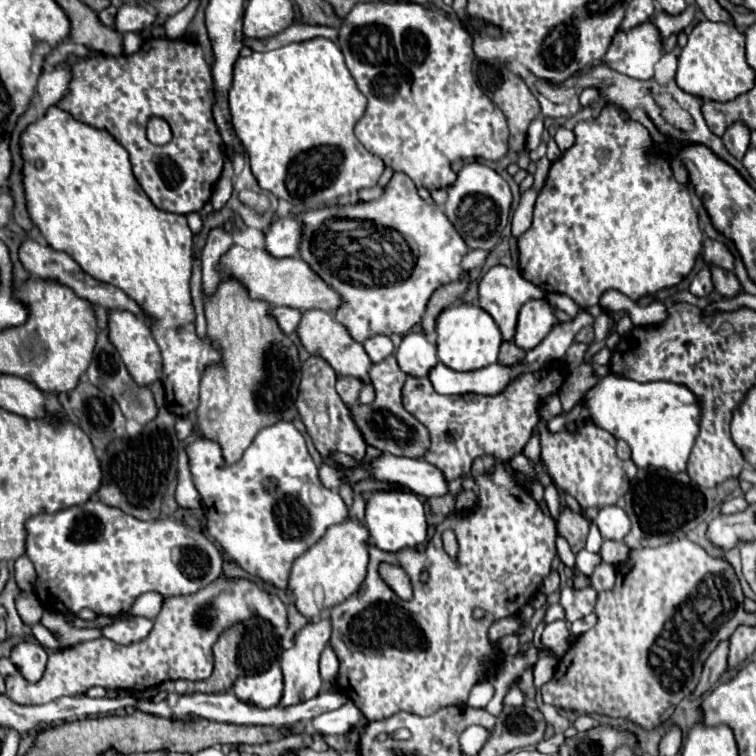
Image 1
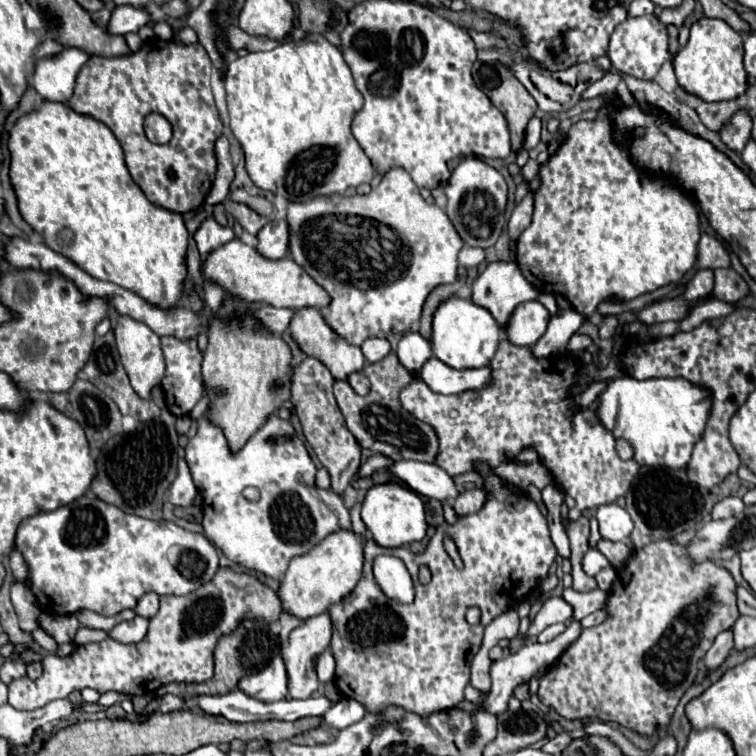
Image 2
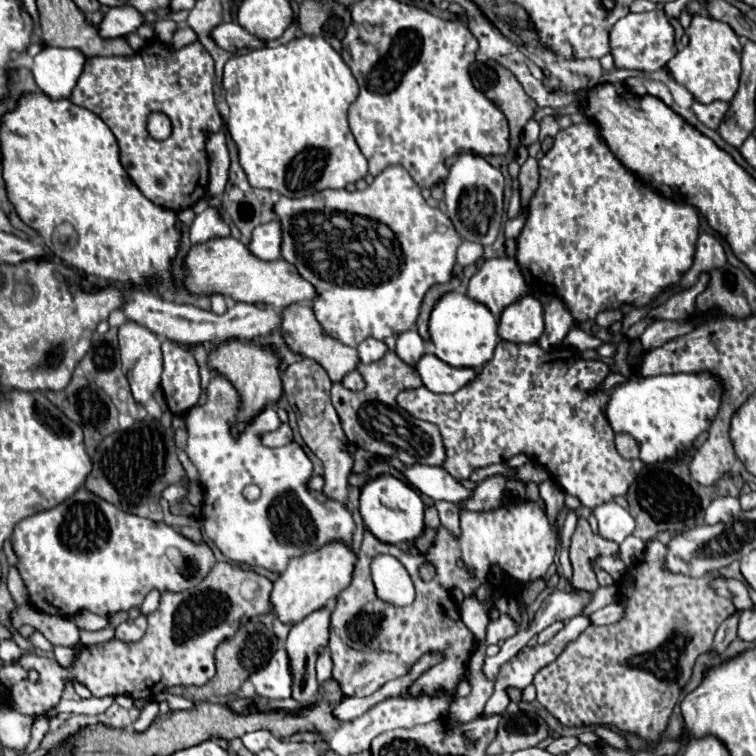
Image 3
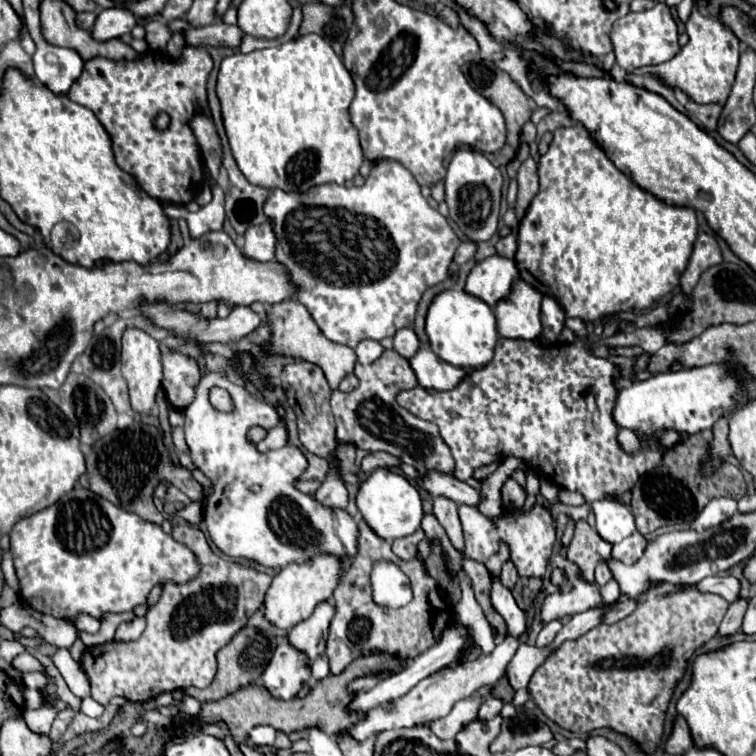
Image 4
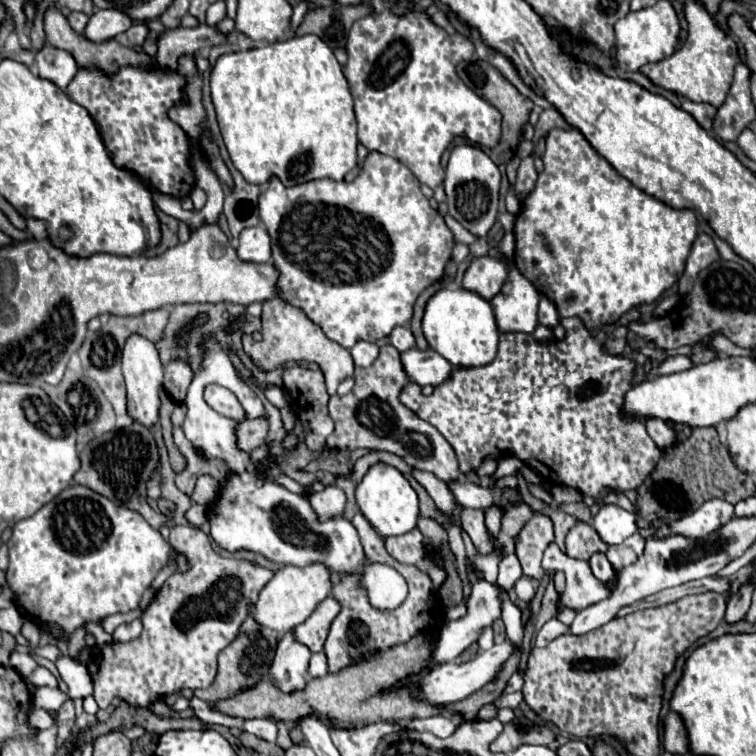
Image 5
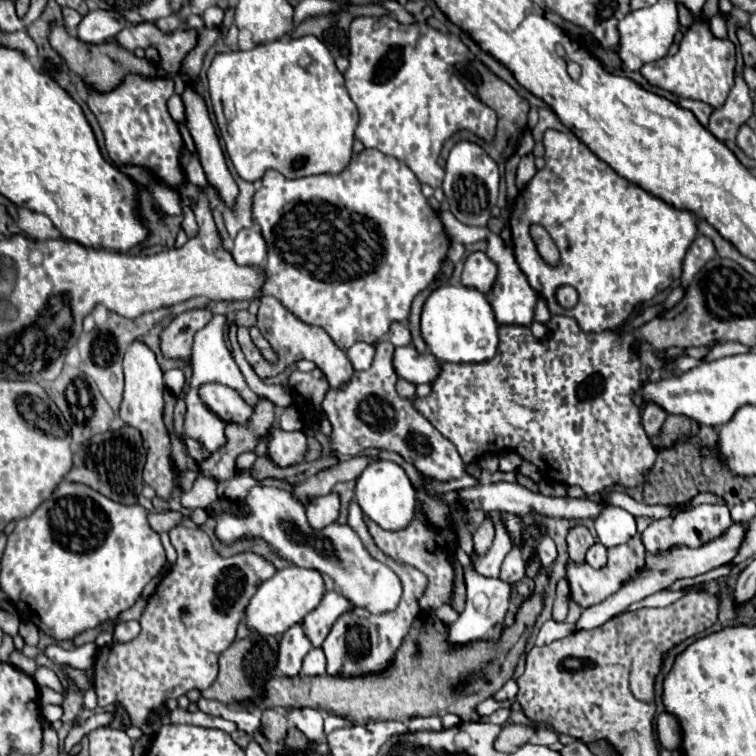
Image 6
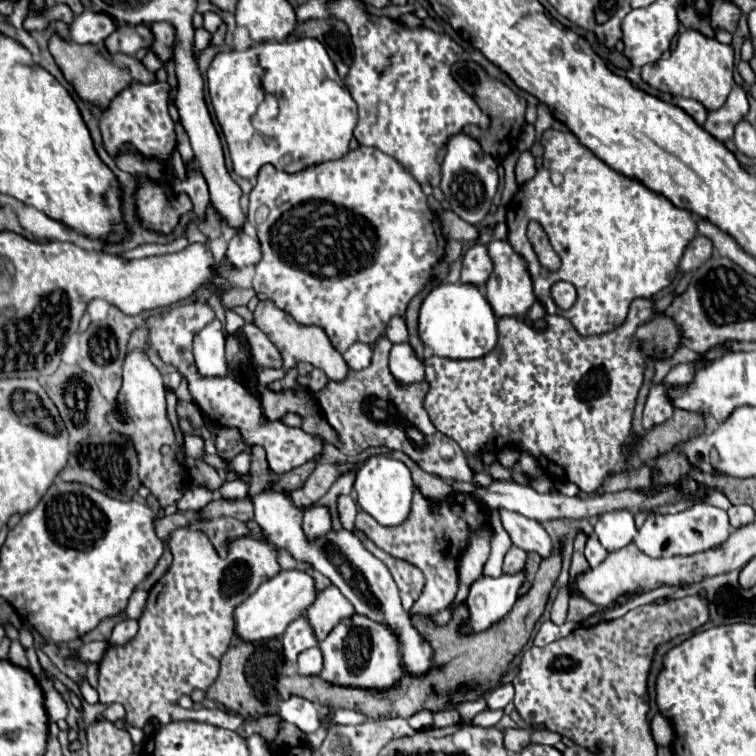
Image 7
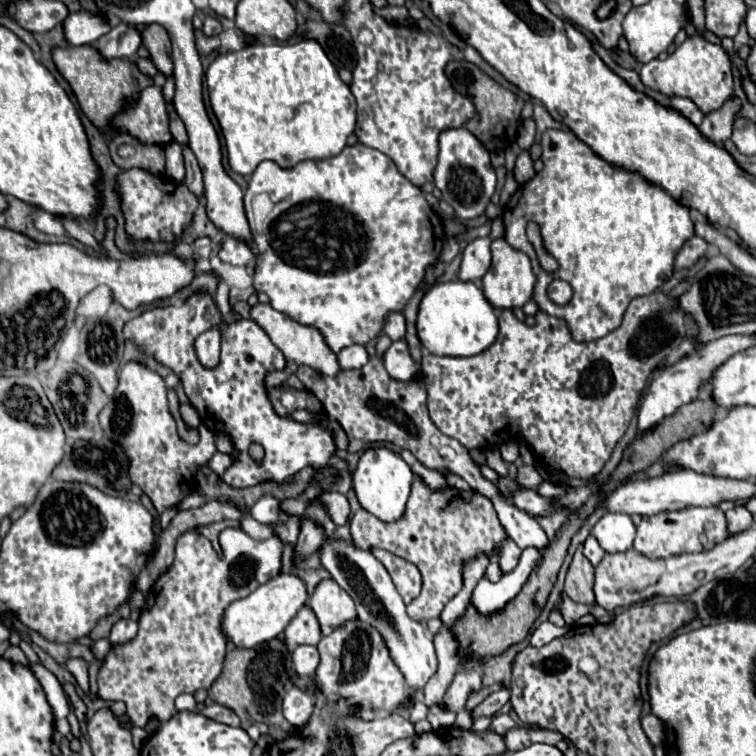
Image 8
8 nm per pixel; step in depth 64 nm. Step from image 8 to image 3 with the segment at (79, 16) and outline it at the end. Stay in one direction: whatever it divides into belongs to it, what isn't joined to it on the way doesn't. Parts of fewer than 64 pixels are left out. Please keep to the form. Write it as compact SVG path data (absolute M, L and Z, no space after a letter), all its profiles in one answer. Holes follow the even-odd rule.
M120 6L120 8L110 8L104 14L102 24L98 26L98 32L102 38L118 38L118 36L128 36L138 30L138 26L144 24L144 16L132 8L132 6Z

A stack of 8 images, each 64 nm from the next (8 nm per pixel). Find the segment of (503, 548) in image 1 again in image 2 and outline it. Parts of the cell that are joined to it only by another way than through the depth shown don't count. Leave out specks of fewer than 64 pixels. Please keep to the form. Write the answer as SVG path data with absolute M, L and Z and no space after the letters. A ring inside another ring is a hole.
M476 464L474 470L484 480L486 490L486 504L480 512L470 516L458 516L454 524L440 524L436 528L436 534L430 538L426 550L422 554L414 554L408 548L382 548L374 540L368 540L364 544L364 574L358 586L338 604L330 608L332 618L332 642L330 648L336 658L336 686L342 688L342 696L360 700L364 704L366 712L380 712L380 708L388 708L388 704L396 704L404 710L410 710L414 714L432 714L438 710L454 708L460 702L464 702L464 688L470 684L470 664L472 658L482 648L482 636L484 628L506 610L514 608L518 600L528 598L530 592L540 584L542 576L548 576L548 568L556 558L556 548L550 538L548 520L538 510L536 502L530 500L526 494L514 490L504 482L498 474L488 468L488 464ZM444 534L450 534L458 546L458 552L462 556L464 568L458 570L450 556L444 550L442 538ZM380 554L390 554L400 558L416 586L416 600L412 604L400 604L384 596L380 592L380 586L376 584L372 576L372 564L374 558ZM426 564L432 572L432 580L428 584L418 582L418 568ZM478 606L482 610L482 618L478 624L468 624L466 610Z

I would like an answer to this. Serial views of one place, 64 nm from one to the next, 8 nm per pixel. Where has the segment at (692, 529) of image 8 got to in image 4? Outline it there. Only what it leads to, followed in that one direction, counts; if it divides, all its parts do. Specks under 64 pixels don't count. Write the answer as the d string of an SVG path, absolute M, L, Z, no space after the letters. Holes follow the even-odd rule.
M714 498L706 504L706 508L698 514L698 518L692 522L692 528L702 532L706 528L712 528L716 524L722 524L724 520L728 520L730 516L734 516L738 512L738 502L732 498Z

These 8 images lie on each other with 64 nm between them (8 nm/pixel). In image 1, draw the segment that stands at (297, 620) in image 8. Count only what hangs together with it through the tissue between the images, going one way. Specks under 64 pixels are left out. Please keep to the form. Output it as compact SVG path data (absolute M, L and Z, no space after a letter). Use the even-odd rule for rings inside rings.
M272 664L270 670L256 676L242 676L234 684L234 694L238 700L248 702L258 708L272 708L282 696L282 672L280 664Z

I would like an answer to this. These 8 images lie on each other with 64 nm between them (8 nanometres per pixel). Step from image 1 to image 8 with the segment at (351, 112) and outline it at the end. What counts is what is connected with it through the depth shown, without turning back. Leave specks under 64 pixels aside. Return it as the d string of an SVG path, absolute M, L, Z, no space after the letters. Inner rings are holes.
M300 40L296 44L250 44L240 52L220 54L206 70L206 84L212 110L226 140L228 164L242 176L250 176L264 160L272 160L280 164L280 168L292 168L304 160L338 156L356 126L356 100L316 40Z

